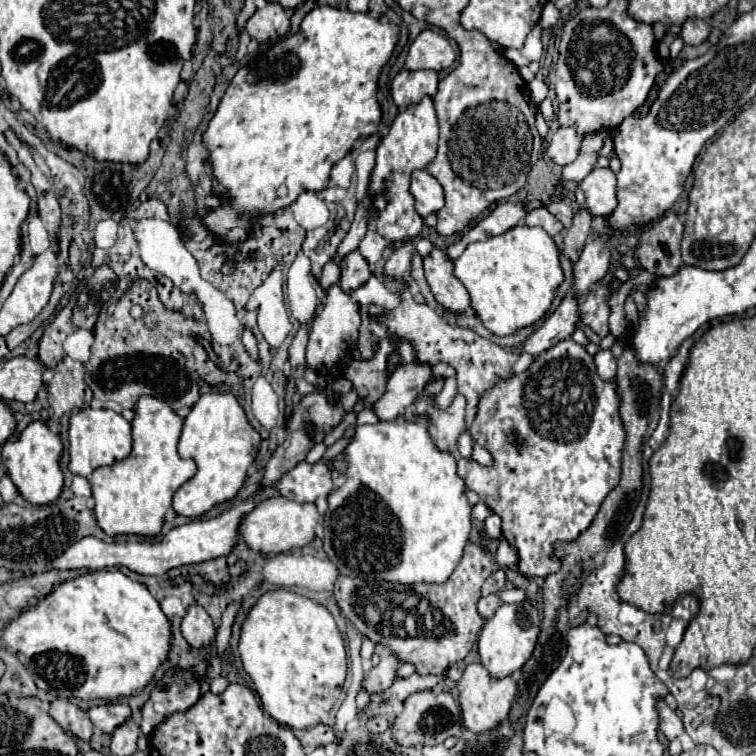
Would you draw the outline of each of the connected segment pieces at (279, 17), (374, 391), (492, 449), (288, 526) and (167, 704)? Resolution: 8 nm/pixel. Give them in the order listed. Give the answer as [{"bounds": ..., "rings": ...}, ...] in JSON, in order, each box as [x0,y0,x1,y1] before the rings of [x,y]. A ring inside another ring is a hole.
[{"bounds":[246,2,290,42],"rings":[[[268,2],[264,8],[258,8],[246,22],[246,32],[262,42],[262,40],[274,40],[278,36],[284,36],[290,30],[290,20],[280,4]]]},{"bounds":[344,340,412,424],"rings":[[[380,340],[378,350],[372,360],[354,360],[348,364],[344,370],[344,376],[354,384],[356,392],[360,394],[360,402],[364,404],[364,410],[360,410],[356,424],[376,424],[378,416],[372,412],[372,404],[378,396],[384,394],[386,382],[388,382],[388,358],[396,354],[398,356],[398,366],[410,364],[412,362],[412,348],[404,342],[394,342],[394,340]]]},{"bounds":[458,338,624,578],"rings":[[[566,338],[558,344],[554,344],[552,348],[548,348],[546,352],[542,352],[526,372],[522,372],[518,376],[510,376],[506,380],[500,380],[500,388],[492,388],[492,392],[488,392],[488,396],[484,396],[484,400],[480,400],[480,412],[476,414],[476,420],[474,420],[474,440],[492,454],[494,466],[486,468],[474,460],[458,458],[458,472],[466,480],[466,488],[474,490],[480,496],[480,500],[484,504],[488,504],[502,518],[502,534],[510,542],[510,546],[514,546],[518,550],[518,570],[528,578],[536,578],[536,576],[546,578],[548,574],[558,572],[562,566],[562,560],[558,560],[558,556],[554,554],[554,544],[556,542],[574,542],[592,524],[602,500],[616,486],[616,480],[620,478],[620,444],[624,444],[624,428],[620,428],[620,416],[616,416],[616,382],[600,380],[600,376],[596,374],[594,358],[584,350],[584,346]],[[510,430],[516,430],[518,436],[524,436],[524,440],[526,440],[524,448],[516,448],[514,442],[506,440]]]},{"bounds":[238,496,320,552],"rings":[[[270,496],[256,504],[252,512],[248,512],[238,528],[240,538],[256,552],[290,552],[310,544],[316,536],[314,528],[320,522],[320,514],[314,504],[300,504],[292,500],[284,500],[282,496]]]},{"bounds":[142,666,200,736],"rings":[[[172,666],[160,680],[150,682],[150,698],[142,706],[142,734],[150,736],[164,716],[188,710],[200,698],[200,678],[192,668]]]}]

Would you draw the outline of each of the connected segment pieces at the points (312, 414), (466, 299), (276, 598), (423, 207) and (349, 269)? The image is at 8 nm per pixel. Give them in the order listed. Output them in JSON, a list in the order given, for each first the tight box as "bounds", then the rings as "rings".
[{"bounds":[260,392,344,488],"rings":[[[312,392],[312,394],[302,396],[300,404],[296,406],[296,410],[294,410],[294,414],[292,414],[292,418],[288,422],[288,432],[290,432],[288,434],[288,442],[286,442],[286,446],[278,446],[274,450],[270,462],[264,468],[264,476],[260,480],[260,488],[274,486],[280,480],[280,476],[284,472],[288,472],[288,468],[294,468],[300,460],[304,460],[306,454],[308,454],[308,450],[314,444],[322,442],[324,436],[342,420],[342,416],[344,416],[344,408],[336,406],[336,404],[330,404],[328,398],[322,392]]]},{"bounds":[424,246,470,312],"rings":[[[434,246],[424,258],[424,274],[432,288],[432,294],[444,308],[454,312],[464,312],[470,306],[470,296],[460,280],[454,276],[454,262],[448,258],[446,250]]]},{"bounds":[238,588,346,728],"rings":[[[286,588],[270,590],[248,610],[240,626],[238,652],[254,682],[262,710],[290,728],[320,724],[320,712],[330,712],[346,678],[346,650],[334,616],[318,602]]]},{"bounds":[410,170,444,218],"rings":[[[414,170],[410,178],[410,194],[414,196],[416,212],[426,218],[430,212],[438,212],[444,206],[444,190],[438,180],[426,170]]]},{"bounds":[340,252,370,292],"rings":[[[350,252],[340,260],[340,288],[344,292],[352,292],[354,288],[362,286],[370,278],[368,262],[360,256],[360,252]]]}]

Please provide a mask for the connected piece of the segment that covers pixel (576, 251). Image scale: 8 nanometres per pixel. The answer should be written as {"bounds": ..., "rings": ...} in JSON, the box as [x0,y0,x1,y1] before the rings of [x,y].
{"bounds":[562,210,592,262],"rings":[[[580,210],[578,214],[574,214],[574,224],[568,230],[568,236],[564,238],[564,248],[562,254],[566,258],[570,258],[572,262],[576,262],[582,254],[582,248],[588,240],[588,236],[592,234],[592,216],[588,210]]]}

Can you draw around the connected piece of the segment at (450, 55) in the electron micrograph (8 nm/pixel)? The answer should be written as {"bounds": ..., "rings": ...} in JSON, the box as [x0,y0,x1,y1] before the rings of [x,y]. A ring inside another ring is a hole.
{"bounds":[406,28,456,72],"rings":[[[426,28],[410,44],[408,56],[406,56],[406,68],[408,70],[432,68],[436,72],[442,72],[450,68],[454,60],[456,60],[456,54],[448,38],[436,30]]]}

